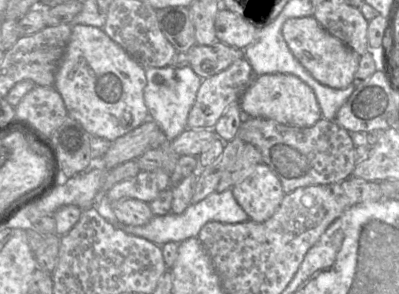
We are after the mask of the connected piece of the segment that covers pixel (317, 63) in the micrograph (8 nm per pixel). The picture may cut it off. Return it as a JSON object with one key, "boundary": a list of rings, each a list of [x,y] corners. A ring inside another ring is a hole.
{"boundary":[[[313,16],[287,19],[282,35],[295,58],[318,82],[334,89],[342,89],[352,83],[360,55],[328,33]]]}

